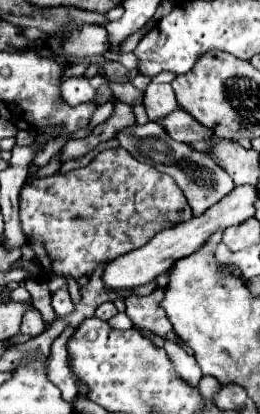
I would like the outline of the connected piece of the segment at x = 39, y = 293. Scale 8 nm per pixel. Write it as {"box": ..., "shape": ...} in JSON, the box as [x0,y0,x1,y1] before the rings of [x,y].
{"box":[25,277,57,327],"shape":[[[31,277],[31,279],[25,281],[25,289],[31,293],[31,299],[35,301],[35,307],[43,317],[43,323],[47,327],[51,327],[51,323],[57,319],[57,313],[51,307],[51,291],[49,291],[47,283],[41,281],[41,279]]]}

